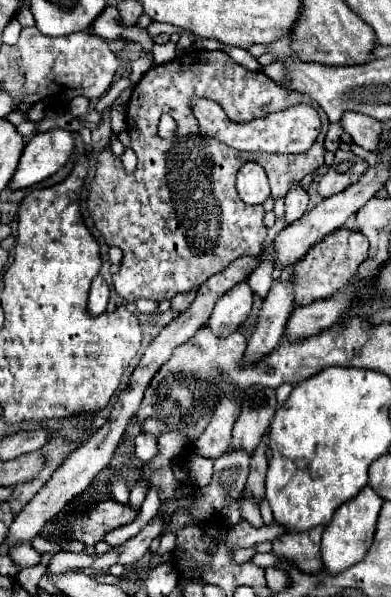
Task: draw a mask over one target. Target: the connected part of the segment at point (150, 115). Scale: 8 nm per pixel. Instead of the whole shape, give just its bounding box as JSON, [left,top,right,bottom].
[89,50,329,302]

